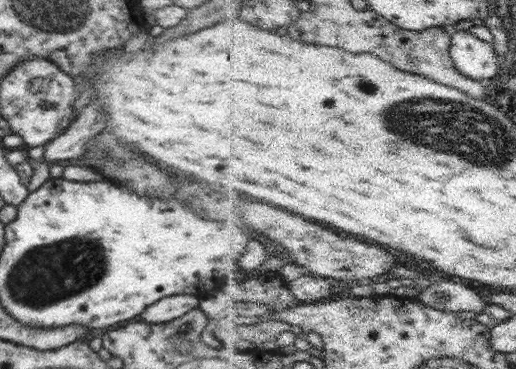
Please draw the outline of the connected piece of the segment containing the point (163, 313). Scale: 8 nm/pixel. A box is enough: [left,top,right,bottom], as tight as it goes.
[137,294,199,324]

